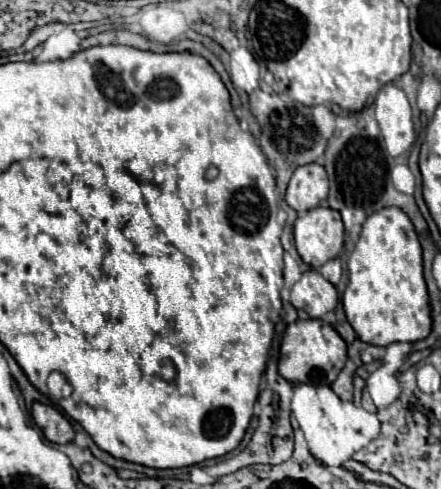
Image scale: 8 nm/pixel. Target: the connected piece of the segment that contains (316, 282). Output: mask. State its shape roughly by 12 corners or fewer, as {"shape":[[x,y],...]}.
{"shape":[[318,270],[292,286],[290,302],[310,318],[334,312],[338,292]]}

